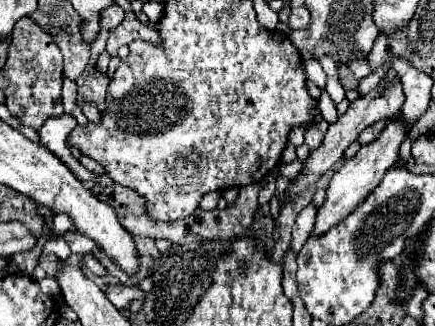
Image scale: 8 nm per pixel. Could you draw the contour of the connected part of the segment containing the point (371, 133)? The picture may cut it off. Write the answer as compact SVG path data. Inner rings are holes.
M387 117L387 119L383 119L383 121L377 121L375 125L371 125L371 127L367 127L361 135L359 135L359 143L361 145L367 145L367 143L371 143L371 141L375 141L377 137L379 137L379 133L387 127L387 121L389 119L395 119L395 117Z

